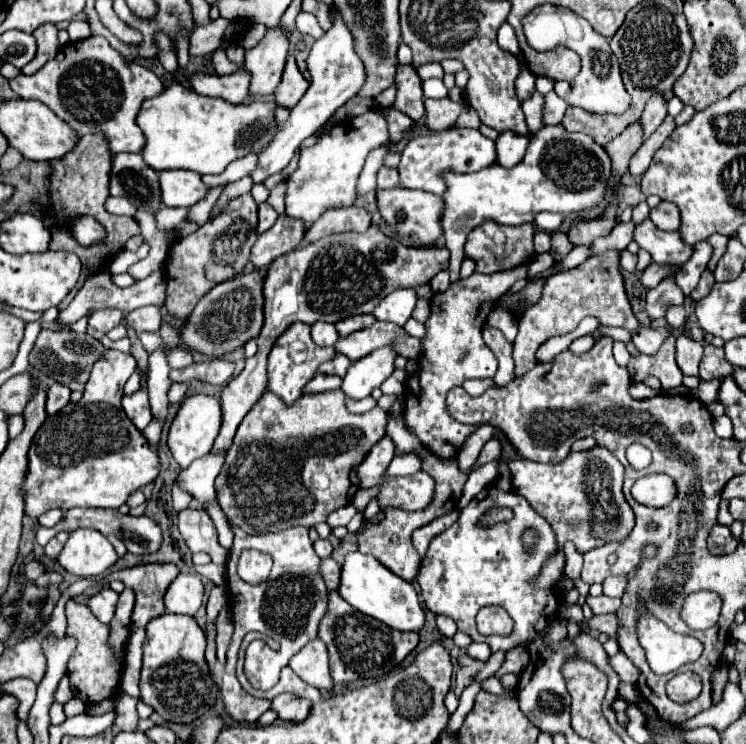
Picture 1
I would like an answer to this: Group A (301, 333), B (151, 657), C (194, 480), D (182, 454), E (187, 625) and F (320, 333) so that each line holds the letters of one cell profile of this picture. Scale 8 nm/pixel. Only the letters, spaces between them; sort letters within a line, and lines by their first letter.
A
B E
C
D
F

